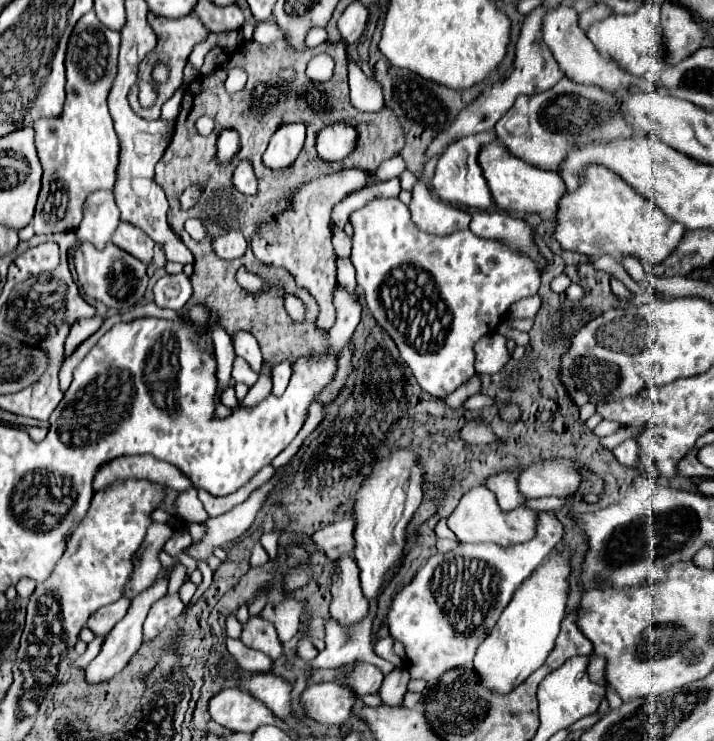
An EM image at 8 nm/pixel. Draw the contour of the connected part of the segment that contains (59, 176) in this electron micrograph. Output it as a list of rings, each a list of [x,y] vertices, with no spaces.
[[[88,11],[86,15],[80,17],[80,21],[76,23],[72,35],[70,35],[70,41],[68,41],[68,51],[66,51],[66,101],[64,101],[64,109],[62,109],[62,115],[58,117],[42,117],[38,121],[32,123],[32,129],[36,133],[34,141],[36,141],[36,151],[38,151],[38,159],[40,159],[40,165],[44,169],[42,173],[42,189],[40,189],[40,195],[38,195],[38,203],[36,203],[36,211],[34,211],[34,219],[32,219],[32,225],[34,225],[34,231],[36,235],[50,235],[50,233],[58,233],[58,231],[74,231],[82,219],[82,203],[84,199],[88,197],[90,191],[98,191],[98,189],[112,189],[114,185],[114,169],[118,165],[118,137],[114,133],[114,127],[112,127],[112,117],[108,113],[108,105],[106,105],[106,97],[108,97],[108,91],[110,91],[110,85],[114,81],[114,73],[116,73],[116,63],[118,63],[118,47],[120,47],[120,33],[118,31],[112,31],[112,29],[106,29],[94,11]]]

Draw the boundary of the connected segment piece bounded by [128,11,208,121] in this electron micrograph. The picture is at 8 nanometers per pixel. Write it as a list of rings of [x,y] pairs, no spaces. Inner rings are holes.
[[[148,11],[148,23],[150,23],[150,27],[154,29],[154,33],[156,33],[156,37],[158,37],[158,45],[156,45],[156,49],[154,49],[152,53],[148,53],[148,55],[144,57],[144,61],[140,63],[140,69],[138,69],[138,81],[130,87],[128,101],[130,101],[130,107],[132,107],[132,111],[134,111],[136,115],[140,115],[140,117],[152,121],[152,119],[158,119],[158,117],[160,117],[160,107],[162,107],[162,105],[168,101],[168,97],[174,95],[174,91],[180,87],[180,81],[182,81],[182,69],[184,69],[184,65],[186,65],[186,59],[188,59],[192,47],[194,47],[196,43],[200,43],[200,41],[206,39],[208,29],[196,19],[196,15],[186,15],[186,17],[178,17],[178,19],[168,19],[168,17],[160,17],[160,15],[154,15],[152,11]],[[158,61],[168,63],[172,71],[170,71],[170,79],[168,79],[168,83],[162,85],[162,87],[158,87],[158,99],[156,99],[156,103],[154,103],[152,107],[146,109],[146,107],[142,107],[140,101],[138,101],[138,83],[140,83],[140,81],[152,81],[150,73],[152,73],[152,67],[154,67]]]

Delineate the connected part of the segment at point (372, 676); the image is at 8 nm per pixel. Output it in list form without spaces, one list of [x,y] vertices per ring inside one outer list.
[[[350,663],[341,667],[345,673],[342,674],[342,681],[346,681],[358,695],[366,693],[378,693],[382,685],[382,671],[376,665],[370,663]]]

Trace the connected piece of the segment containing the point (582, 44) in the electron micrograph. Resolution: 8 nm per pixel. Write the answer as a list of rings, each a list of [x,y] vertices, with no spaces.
[[[558,5],[556,9],[548,9],[542,19],[542,35],[544,35],[544,43],[554,53],[554,57],[558,59],[558,63],[564,69],[568,79],[574,79],[576,83],[586,83],[586,85],[598,85],[608,91],[628,89],[638,83],[638,79],[634,79],[626,71],[618,69],[618,65],[614,61],[602,57],[594,49],[594,45],[590,43],[586,33],[578,27],[578,13],[572,7]]]

